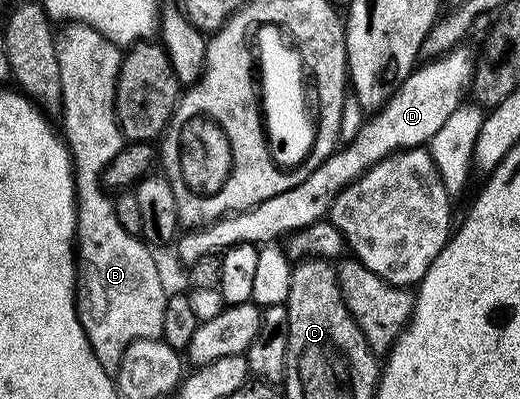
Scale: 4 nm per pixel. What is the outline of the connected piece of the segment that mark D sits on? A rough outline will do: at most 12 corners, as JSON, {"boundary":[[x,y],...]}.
{"boundary":[[472,51],[418,64],[354,141],[253,209],[182,232],[182,266],[322,220],[375,163],[432,141]]}

